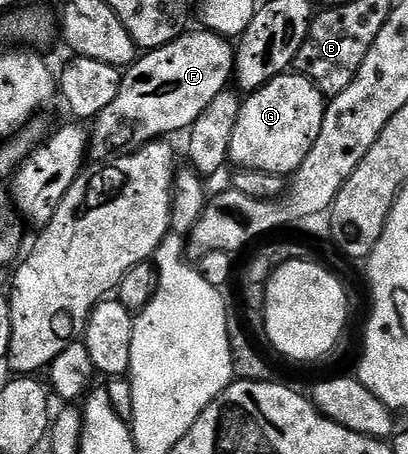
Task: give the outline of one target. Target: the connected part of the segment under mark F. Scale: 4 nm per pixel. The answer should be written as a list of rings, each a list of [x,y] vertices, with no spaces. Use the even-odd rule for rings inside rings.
[[[186,31],[167,46],[138,55],[136,62],[124,69],[115,102],[95,118],[96,139],[110,140],[121,150],[124,144],[140,146],[169,138],[172,132],[184,133],[211,106],[211,98],[230,87],[235,72],[234,45],[216,32],[196,31]],[[128,124],[133,124],[133,133],[121,132]]]

